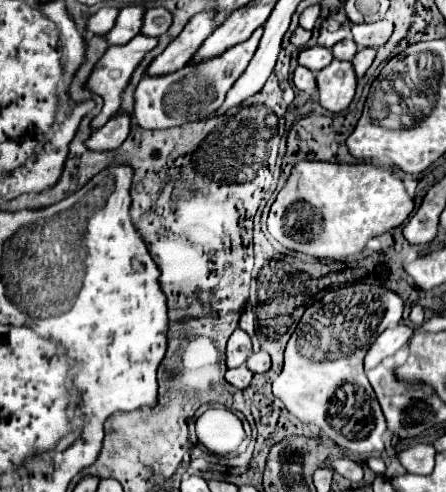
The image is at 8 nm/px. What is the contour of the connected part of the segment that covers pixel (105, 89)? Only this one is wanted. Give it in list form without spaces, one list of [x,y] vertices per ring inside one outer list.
[[[135,36],[135,38],[133,38],[131,42],[127,42],[127,44],[111,46],[111,48],[105,52],[105,56],[97,62],[93,74],[91,74],[89,82],[87,82],[87,86],[103,98],[103,110],[101,110],[99,116],[93,118],[93,122],[91,122],[91,126],[93,126],[95,130],[101,128],[101,126],[103,126],[103,124],[105,124],[105,122],[107,122],[107,120],[109,120],[109,118],[121,108],[123,92],[125,92],[125,88],[129,86],[133,72],[137,70],[137,66],[139,66],[141,60],[145,58],[145,54],[147,54],[149,50],[157,48],[157,44],[159,44],[157,38],[151,38],[151,36]]]

